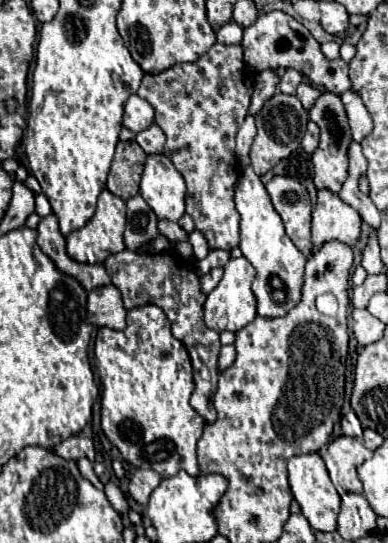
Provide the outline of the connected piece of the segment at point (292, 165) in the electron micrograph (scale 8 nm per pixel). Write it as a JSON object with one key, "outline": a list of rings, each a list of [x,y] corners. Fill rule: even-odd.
{"outline":[[[301,147],[295,149],[289,157],[281,159],[273,167],[273,173],[275,175],[287,175],[287,177],[293,177],[293,179],[301,181],[307,187],[311,201],[317,199],[317,191],[313,187],[313,163],[311,163],[311,155],[305,153]]]}

